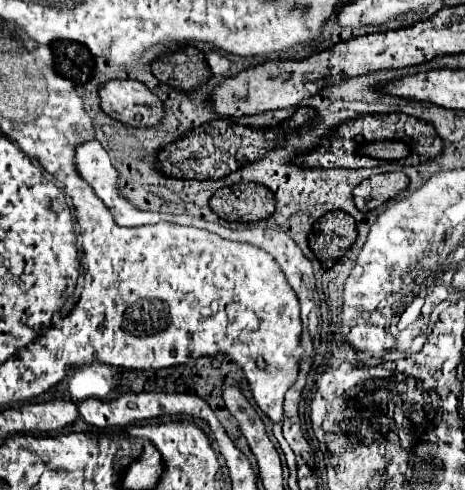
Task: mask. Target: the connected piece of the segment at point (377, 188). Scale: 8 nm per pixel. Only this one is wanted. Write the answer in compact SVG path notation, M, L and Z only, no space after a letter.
M381 173L365 179L353 189L353 199L359 211L371 211L389 199L395 199L409 187L405 173Z

